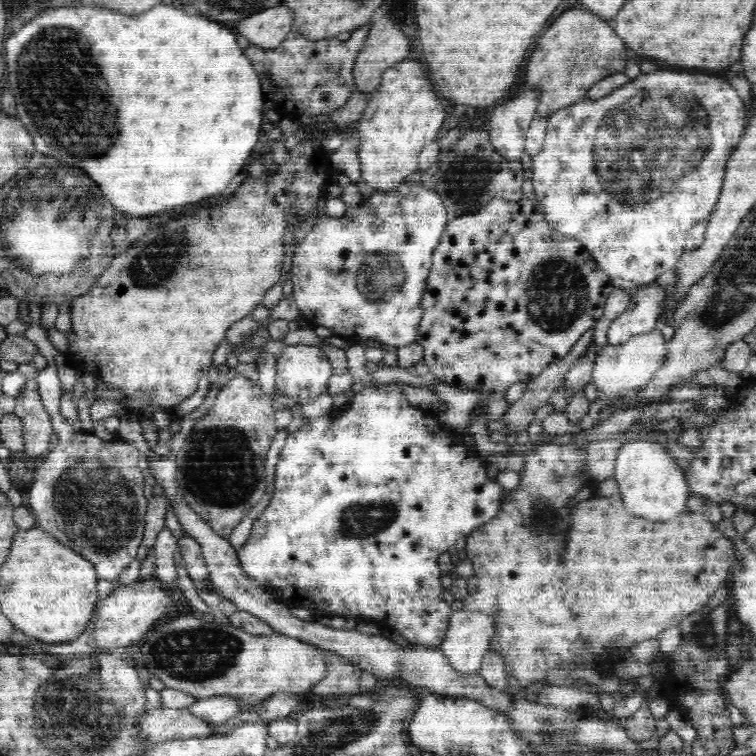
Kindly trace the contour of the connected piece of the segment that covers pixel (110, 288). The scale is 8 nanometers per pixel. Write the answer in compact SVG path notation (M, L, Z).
M300 146L300 148L294 148L290 150L290 160L284 165L280 165L276 170L276 176L267 178L266 172L260 178L247 177L240 184L240 188L232 194L232 198L228 198L224 204L218 206L218 214L216 214L216 208L206 208L206 210L196 210L194 214L190 216L184 216L184 218L178 218L178 220L170 220L170 222L164 222L160 224L158 228L146 232L142 238L136 239L136 242L132 242L130 247L125 248L121 252L118 252L114 259L112 259L111 265L107 268L106 272L103 272L96 284L88 290L88 292L82 294L82 296L75 297L71 300L70 304L70 318L71 329L66 332L68 343L70 343L70 350L72 354L63 354L66 358L66 362L70 368L79 373L90 373L94 375L94 378L98 383L111 384L111 388L118 389L124 398L132 398L140 403L146 403L148 405L156 406L176 406L180 402L184 402L188 396L192 396L198 388L198 382L208 375L210 366L212 365L212 354L216 352L216 348L220 346L222 340L226 338L227 330L238 320L252 316L254 309L262 303L266 292L280 284L280 276L282 276L282 268L284 268L284 251L282 249L284 238L284 232L288 230L286 223L306 220L309 212L316 206L316 202L320 200L324 194L324 188L330 179L326 176L326 172L321 170L317 166L317 157L314 160L310 159L312 152L308 146Z

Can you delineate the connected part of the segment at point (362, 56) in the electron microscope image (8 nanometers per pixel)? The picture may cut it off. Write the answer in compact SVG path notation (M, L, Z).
M388 18L376 20L370 26L353 69L357 90L366 95L372 94L380 86L384 72L404 61L408 54L410 42L398 26Z

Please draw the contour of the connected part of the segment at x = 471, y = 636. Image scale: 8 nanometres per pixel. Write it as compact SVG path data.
M467 609L454 611L449 618L449 626L440 644L440 650L449 660L450 666L462 672L461 676L474 676L474 673L478 676L482 659L489 650L490 639L495 634L496 627L498 624L491 613L470 612Z

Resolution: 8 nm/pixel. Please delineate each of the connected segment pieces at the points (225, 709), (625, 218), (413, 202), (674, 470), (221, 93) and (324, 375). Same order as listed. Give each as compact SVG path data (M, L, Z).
M212 696L200 699L190 707L190 711L202 720L208 720L218 727L223 726L232 716L244 710L235 698L236 696Z
M670 70L638 76L614 90L609 96L601 97L596 101L582 100L548 116L548 132L540 152L533 158L531 168L536 200L544 210L544 216L551 227L564 236L578 239L609 276L615 287L628 291L634 290L637 285L653 283L661 274L668 270L675 270L678 260L686 251L688 232L699 222L706 221L718 202L720 193L723 191L728 159L739 145L745 131L744 126L746 126L746 106L740 100L738 92L720 78L670 72Z
M406 183L396 186L391 191L375 191L372 196L366 198L358 208L347 208L346 214L341 217L322 217L318 219L312 230L307 233L302 244L292 252L293 261L291 265L291 280L293 282L293 296L300 315L308 319L313 328L325 326L340 337L352 338L355 341L372 338L385 344L388 349L402 347L415 342L419 334L419 324L423 318L422 298L427 287L429 272L432 266L432 255L439 245L448 224L448 212L444 201L440 198L435 189L426 188L423 184L408 186Z
M654 438L636 439L622 445L616 454L614 477L630 514L652 522L674 520L686 508L691 495L685 472L678 467L676 459L668 455L665 445Z
M156 4L144 14L132 18L120 16L116 11L93 6L48 10L25 24L18 32L12 33L4 44L4 56L9 88L16 98L16 115L22 121L24 128L31 133L35 152L42 152L44 156L52 156L62 164L72 164L74 168L80 168L100 186L102 194L114 208L132 216L148 216L148 214L168 210L170 204L174 208L174 206L182 206L188 202L196 202L220 194L232 182L232 178L246 166L248 158L256 150L254 146L261 145L258 144L258 140L263 141L260 128L262 128L262 110L265 109L262 106L265 105L266 97L263 88L260 88L261 80L258 80L250 59L244 56L244 50L236 44L236 36L230 30L222 28L220 24L212 20L208 22L200 16L190 16L184 10L174 8L172 4Z
M288 345L283 355L276 360L275 386L277 392L288 396L290 400L296 401L301 406L326 393L332 375L332 365L320 347Z

